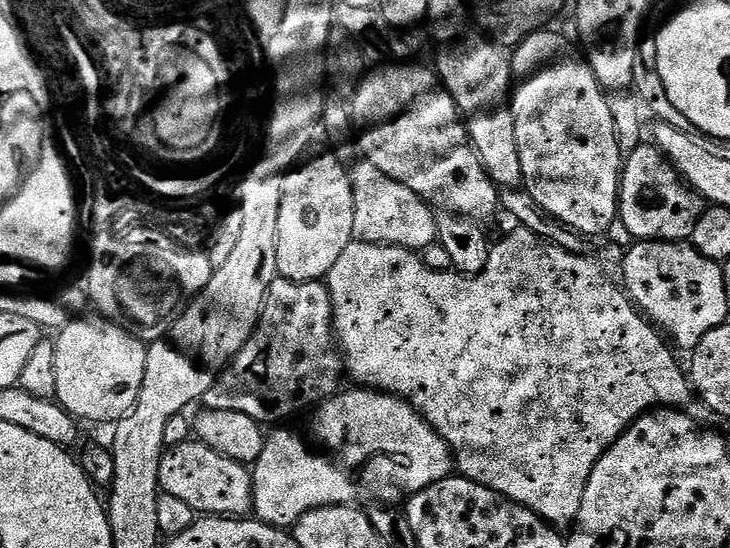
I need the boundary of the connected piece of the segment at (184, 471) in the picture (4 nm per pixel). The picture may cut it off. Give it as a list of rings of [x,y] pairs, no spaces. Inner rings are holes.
[[[189,438],[182,444],[171,445],[165,451],[163,458],[160,459],[158,478],[163,495],[173,496],[182,502],[186,502],[186,506],[193,508],[197,514],[244,518],[252,512],[252,474],[249,465],[240,464],[236,460],[226,458],[195,439]]]

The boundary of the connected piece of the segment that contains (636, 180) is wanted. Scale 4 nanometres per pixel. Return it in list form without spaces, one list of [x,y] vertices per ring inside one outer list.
[[[643,142],[623,161],[620,173],[620,211],[619,220],[630,230],[633,241],[671,240],[684,242],[694,234],[694,226],[698,226],[698,218],[702,211],[702,201],[682,179],[676,167],[660,153],[659,148],[651,143]]]

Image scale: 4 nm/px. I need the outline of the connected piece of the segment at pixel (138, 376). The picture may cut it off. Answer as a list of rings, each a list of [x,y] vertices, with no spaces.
[[[76,318],[59,329],[55,337],[54,370],[58,374],[56,400],[77,421],[115,425],[138,402],[142,378],[146,374],[145,341],[131,336],[109,320]]]

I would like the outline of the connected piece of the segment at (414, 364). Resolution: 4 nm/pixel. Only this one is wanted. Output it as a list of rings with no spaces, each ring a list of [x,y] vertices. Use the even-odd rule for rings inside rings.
[[[369,160],[357,161],[350,174],[354,194],[352,235],[364,244],[353,242],[346,246],[346,250],[342,250],[338,262],[334,262],[334,266],[328,271],[326,283],[332,299],[335,327],[342,330],[339,349],[350,380],[352,376],[351,383],[377,392],[387,392],[388,395],[397,396],[411,404],[413,410],[419,412],[424,421],[448,444],[454,457],[455,471],[459,475],[518,502],[524,508],[529,508],[557,530],[571,529],[578,518],[578,510],[582,510],[582,494],[586,494],[586,482],[590,482],[590,474],[602,454],[606,454],[606,450],[610,450],[610,446],[618,442],[621,434],[653,406],[677,407],[676,388],[687,389],[690,384],[685,369],[683,372],[676,361],[677,353],[670,347],[669,341],[645,319],[640,309],[628,299],[628,293],[623,287],[608,277],[607,270],[598,261],[591,260],[588,254],[580,255],[560,249],[521,226],[513,227],[513,232],[501,244],[492,244],[490,262],[486,270],[482,270],[477,276],[462,276],[455,270],[439,272],[436,268],[427,268],[423,258],[412,252],[420,252],[423,248],[437,243],[437,213],[421,196],[414,194],[414,190],[409,190],[407,186],[402,186],[402,182],[394,182],[394,178],[382,174]]]

